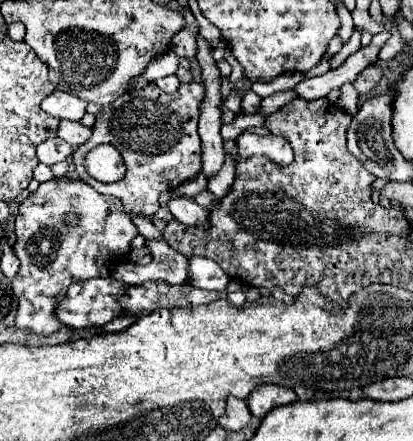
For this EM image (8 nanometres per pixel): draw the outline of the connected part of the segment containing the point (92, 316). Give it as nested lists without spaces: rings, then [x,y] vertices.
[[[92,278],[84,284],[72,284],[66,296],[56,306],[56,316],[70,328],[104,326],[118,318],[122,308],[118,304],[124,286],[112,278]]]

